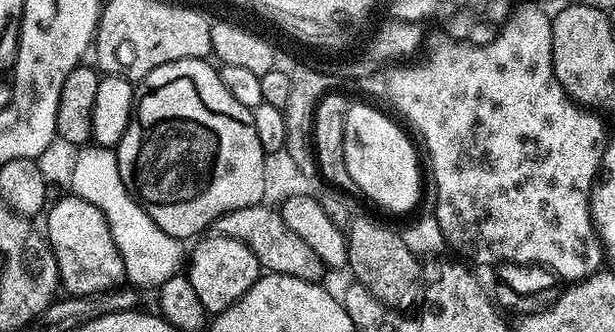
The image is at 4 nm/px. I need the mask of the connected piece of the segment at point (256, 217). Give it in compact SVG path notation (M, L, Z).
M259 202L246 209L234 209L216 220L215 230L226 237L242 241L242 245L246 245L250 253L258 257L260 266L265 272L320 283L323 275L326 274L322 257L318 257L318 253L314 253L314 249L310 249L310 245L306 245L306 241L302 241L302 237L298 237L298 233L294 233L290 225L286 225L286 221L282 221L279 210L275 206L264 206L263 202Z

